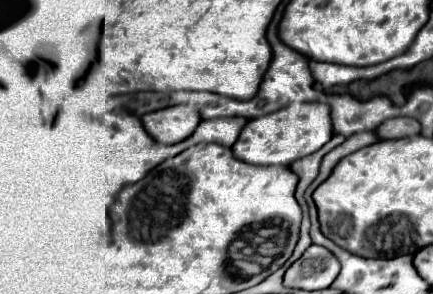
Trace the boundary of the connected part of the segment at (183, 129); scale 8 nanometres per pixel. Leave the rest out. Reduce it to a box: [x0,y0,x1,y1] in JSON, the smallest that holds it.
[141,103,201,145]

